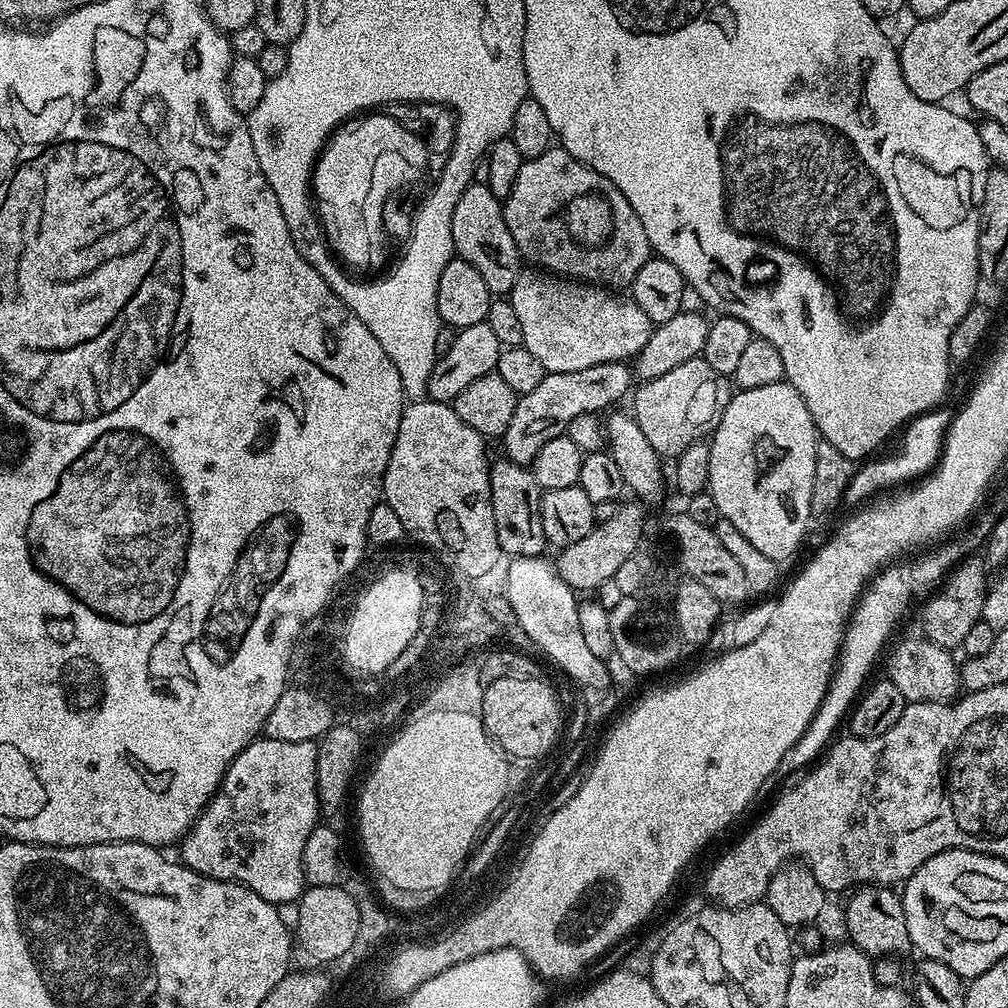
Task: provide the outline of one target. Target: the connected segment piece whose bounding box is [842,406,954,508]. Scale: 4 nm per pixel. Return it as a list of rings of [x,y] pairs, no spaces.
[[[938,406],[913,417],[905,425],[901,433],[903,436],[890,455],[865,461],[852,476],[851,482],[848,483],[842,497],[843,503],[846,506],[850,505],[850,508],[857,507],[873,499],[877,494],[913,483],[931,472],[940,461],[943,443],[947,439],[947,430],[952,424],[954,415],[953,409],[944,407]]]

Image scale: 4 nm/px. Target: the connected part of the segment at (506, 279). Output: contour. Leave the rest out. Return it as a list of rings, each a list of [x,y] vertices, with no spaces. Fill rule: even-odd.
[[[474,182],[465,190],[462,198],[458,198],[458,206],[454,206],[452,233],[456,256],[470,262],[470,266],[482,274],[493,297],[507,297],[522,271],[522,257],[514,242],[514,234],[510,234],[510,226],[506,226],[504,205],[494,198],[494,194],[490,194],[487,184]]]

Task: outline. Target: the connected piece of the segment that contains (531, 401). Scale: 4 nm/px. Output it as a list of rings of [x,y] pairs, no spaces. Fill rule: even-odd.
[[[623,360],[586,366],[586,370],[545,374],[542,382],[538,382],[538,386],[534,386],[534,390],[523,393],[517,399],[514,418],[510,418],[510,426],[506,426],[502,437],[505,450],[503,453],[507,459],[525,466],[531,465],[538,450],[542,450],[542,446],[546,446],[546,442],[550,442],[550,438],[565,435],[570,422],[574,422],[574,418],[578,418],[578,414],[587,412],[599,414],[600,411],[603,413],[605,410],[619,405],[616,403],[624,395],[627,397],[633,388],[633,369]]]

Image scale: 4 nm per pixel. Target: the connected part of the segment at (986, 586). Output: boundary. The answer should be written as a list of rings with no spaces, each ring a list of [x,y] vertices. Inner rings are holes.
[[[979,557],[966,558],[948,574],[941,588],[928,596],[923,603],[922,628],[925,639],[943,648],[954,650],[963,645],[970,629],[978,624],[982,618],[986,593],[990,589],[990,582],[986,580],[988,570]]]

